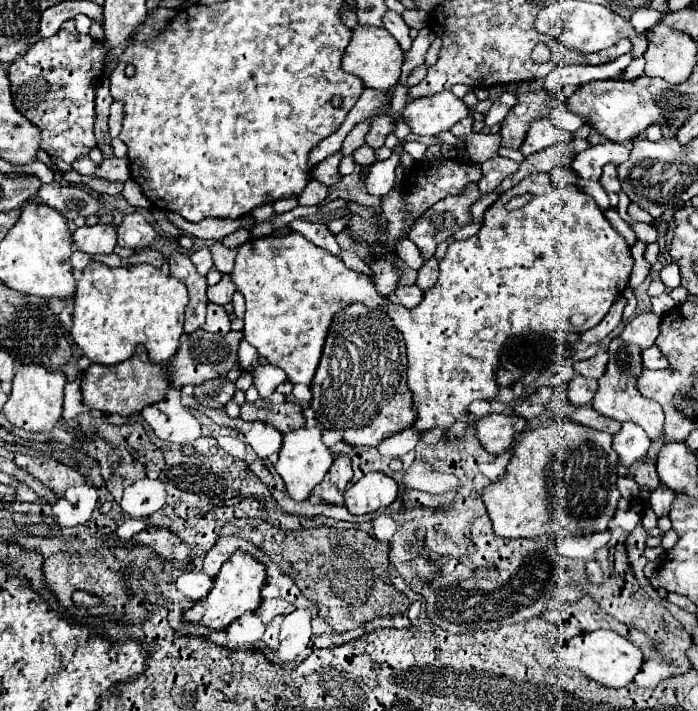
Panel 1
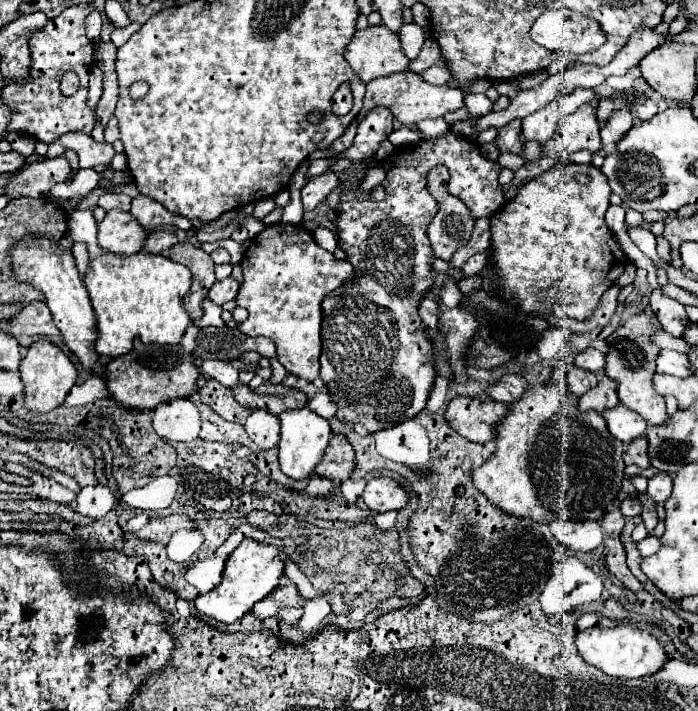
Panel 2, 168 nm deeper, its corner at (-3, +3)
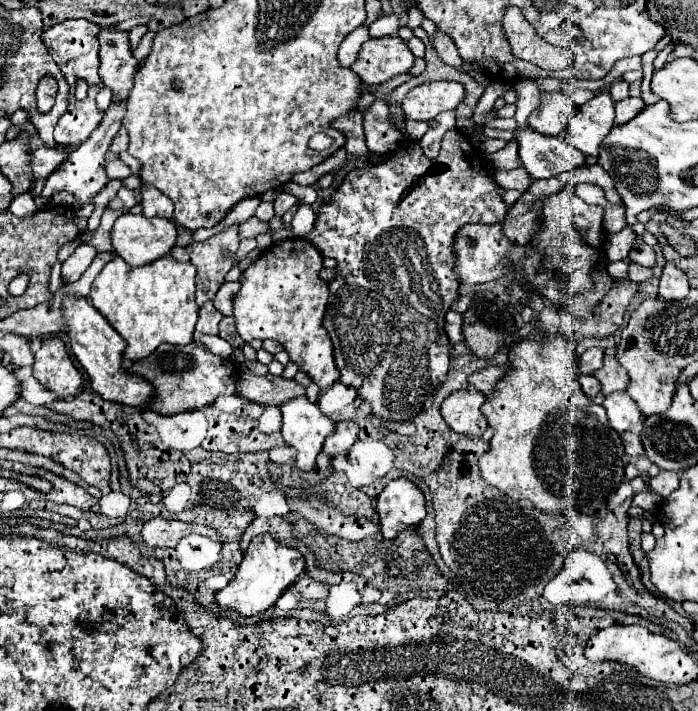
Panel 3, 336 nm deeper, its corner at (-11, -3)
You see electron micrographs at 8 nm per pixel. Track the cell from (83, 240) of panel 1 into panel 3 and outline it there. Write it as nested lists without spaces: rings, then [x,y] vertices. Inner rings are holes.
[[[122,214],[112,228],[112,246],[118,256],[122,256],[132,266],[150,264],[162,256],[166,256],[176,244],[178,230],[172,220],[166,218],[146,218],[142,214]]]

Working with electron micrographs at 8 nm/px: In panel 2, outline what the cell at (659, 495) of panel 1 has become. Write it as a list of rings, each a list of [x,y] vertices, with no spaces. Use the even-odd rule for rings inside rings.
[[[658,472],[648,480],[648,496],[658,504],[664,504],[672,494],[672,476],[666,472]]]

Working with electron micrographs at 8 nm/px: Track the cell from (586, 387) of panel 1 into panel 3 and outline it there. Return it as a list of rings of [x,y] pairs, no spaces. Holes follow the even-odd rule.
[[[580,374],[578,380],[580,380],[582,390],[584,390],[584,394],[586,394],[588,398],[596,400],[596,398],[600,396],[600,382],[598,382],[594,376],[584,376],[584,374]]]

